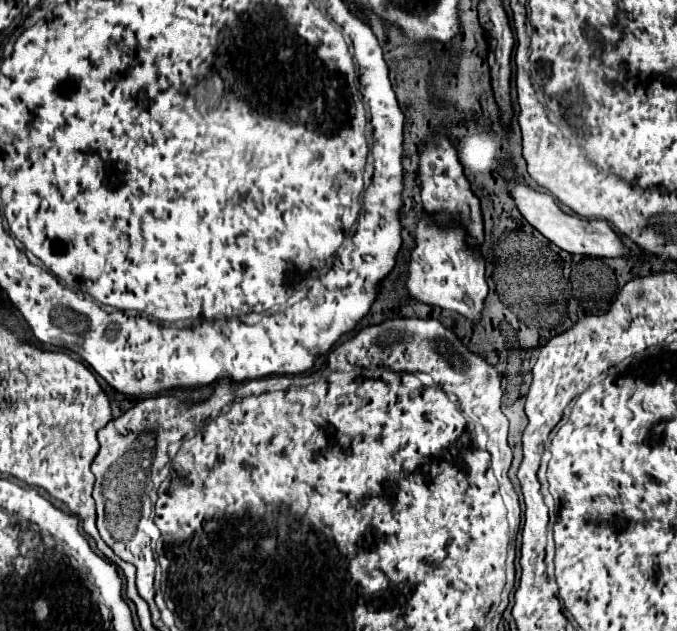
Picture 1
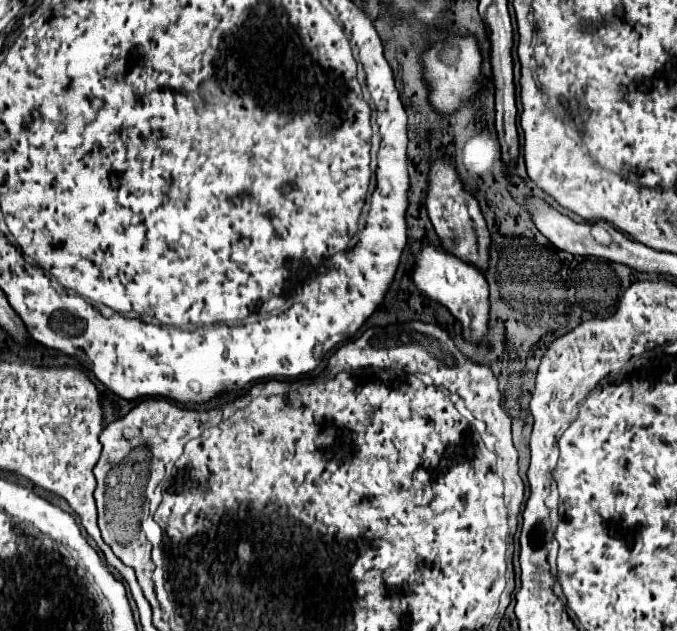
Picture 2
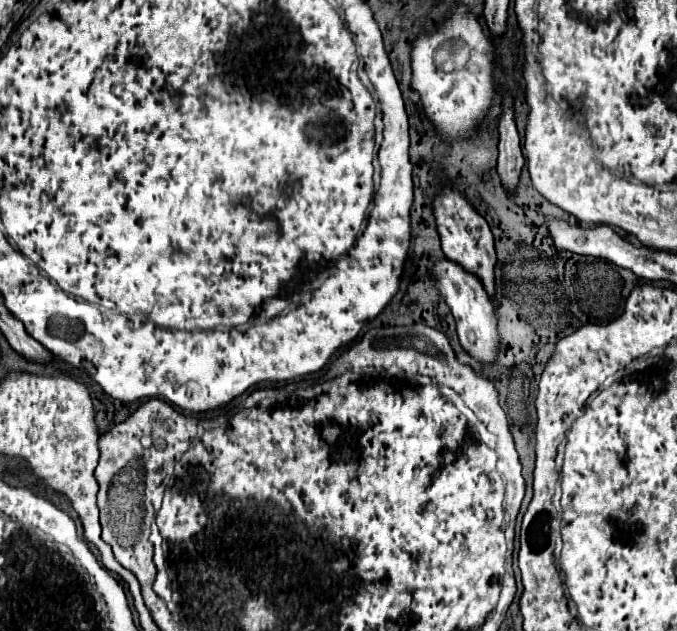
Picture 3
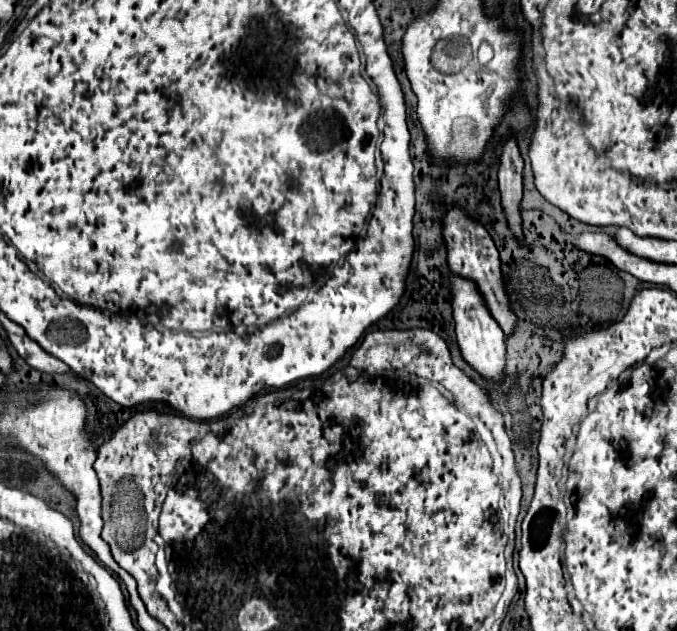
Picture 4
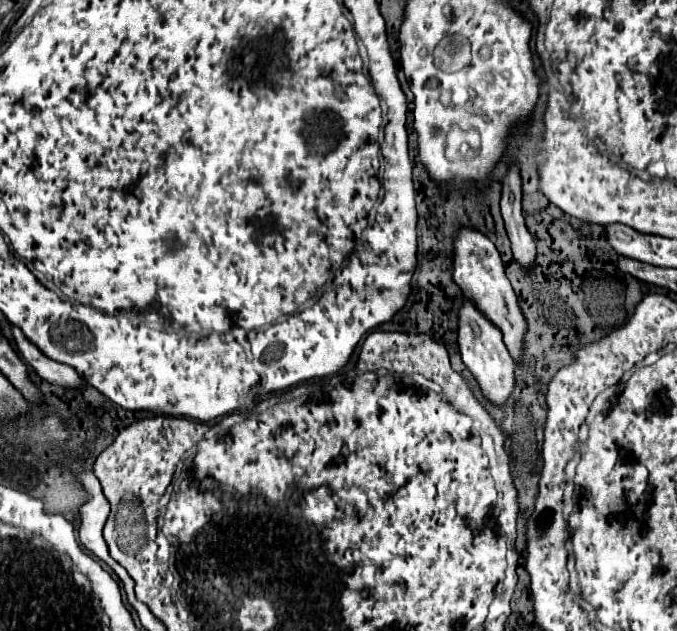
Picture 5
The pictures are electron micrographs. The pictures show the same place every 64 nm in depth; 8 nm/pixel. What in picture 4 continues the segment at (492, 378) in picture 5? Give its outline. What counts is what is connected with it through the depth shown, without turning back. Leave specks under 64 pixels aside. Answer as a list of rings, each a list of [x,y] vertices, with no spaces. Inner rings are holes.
[[[450,274],[450,286],[452,286],[452,302],[453,319],[455,321],[455,333],[462,358],[488,382],[494,384],[504,384],[506,380],[506,344],[504,344],[504,332],[502,328],[496,324],[496,320],[492,318],[492,314],[488,312],[480,292],[476,290],[474,282],[470,280],[462,280],[460,276]]]

